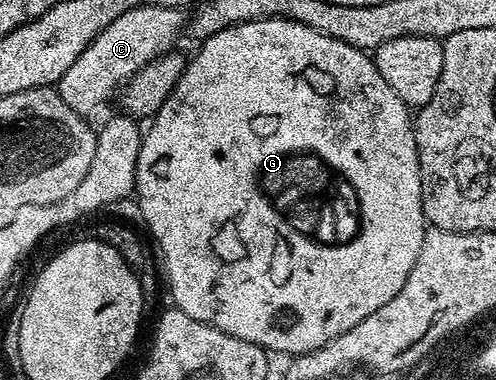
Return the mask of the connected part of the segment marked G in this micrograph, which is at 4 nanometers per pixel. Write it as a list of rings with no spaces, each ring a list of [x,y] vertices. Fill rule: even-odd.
[[[261,19],[260,21],[238,23],[235,27],[229,27],[216,33],[199,47],[202,48],[199,49],[198,56],[195,59],[191,58],[186,64],[186,71],[182,74],[181,90],[166,100],[166,104],[162,106],[156,118],[149,124],[151,127],[145,128],[137,164],[136,197],[138,195],[138,207],[140,210],[146,211],[146,223],[150,226],[150,231],[154,234],[159,249],[162,250],[162,259],[166,262],[166,279],[170,282],[170,295],[174,298],[173,306],[179,311],[188,313],[188,317],[192,317],[196,321],[204,321],[232,337],[254,343],[257,347],[265,347],[270,353],[283,351],[284,354],[288,355],[287,357],[295,357],[320,350],[334,338],[348,333],[350,329],[359,325],[382,306],[388,305],[400,293],[401,287],[405,284],[409,274],[412,273],[413,266],[416,265],[428,224],[422,212],[422,178],[420,177],[420,161],[418,160],[418,146],[414,136],[411,108],[406,100],[398,96],[396,89],[392,89],[392,85],[378,70],[377,62],[367,52],[357,51],[352,45],[348,45],[344,41],[336,41],[308,25],[297,23],[294,19]]]

